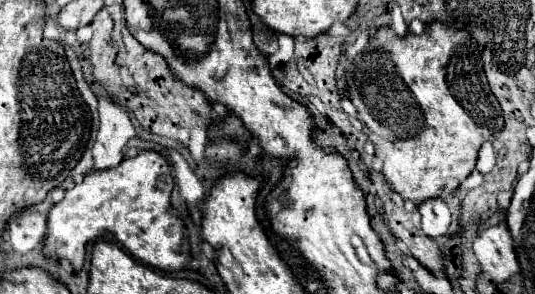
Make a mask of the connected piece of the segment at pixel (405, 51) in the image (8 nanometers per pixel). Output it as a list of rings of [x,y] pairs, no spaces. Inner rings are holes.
[[[442,23],[428,25],[422,35],[408,33],[404,39],[396,37],[392,29],[382,27],[370,37],[366,49],[354,57],[348,71],[350,101],[358,109],[364,133],[376,147],[376,157],[384,163],[382,173],[390,187],[416,205],[430,197],[452,195],[474,171],[478,151],[482,143],[490,139],[490,129],[476,121],[478,107],[484,107],[484,103],[488,107],[498,107],[482,69],[480,51],[472,37],[464,29],[446,27]]]

